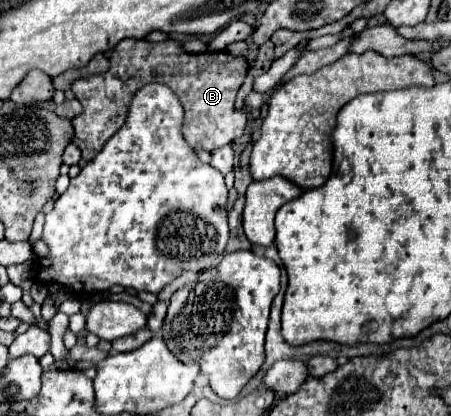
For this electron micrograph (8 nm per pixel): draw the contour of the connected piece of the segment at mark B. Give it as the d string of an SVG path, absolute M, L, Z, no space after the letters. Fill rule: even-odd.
M121 40L109 58L109 72L93 74L89 78L79 78L73 82L71 90L75 98L83 104L83 112L73 118L75 138L73 144L79 146L85 160L91 160L103 144L123 126L127 118L127 108L143 84L163 82L181 100L185 108L183 136L193 150L213 152L235 138L239 138L247 124L245 110L235 110L235 96L239 86L247 76L247 60L243 56L233 56L227 52L203 52L187 54L177 40L147 42L147 40Z

